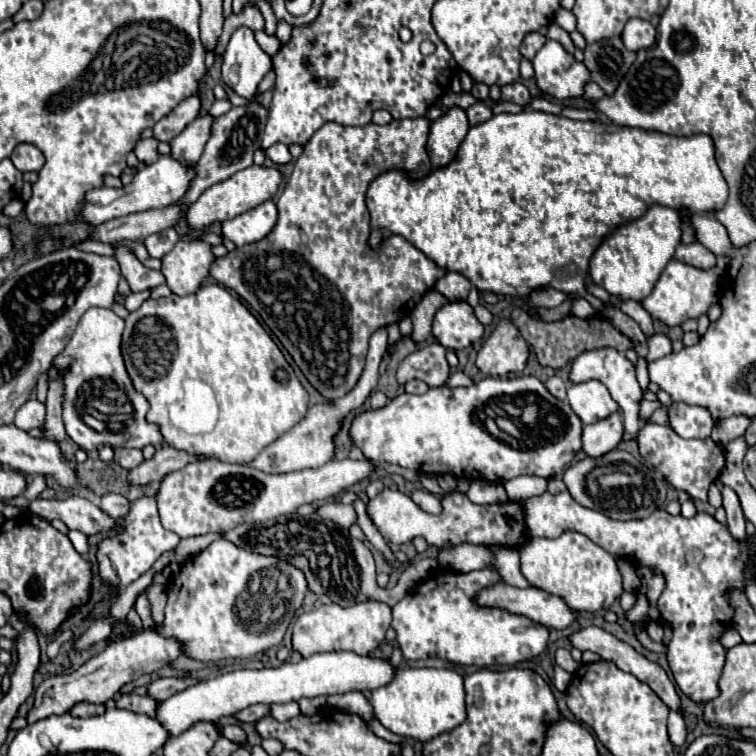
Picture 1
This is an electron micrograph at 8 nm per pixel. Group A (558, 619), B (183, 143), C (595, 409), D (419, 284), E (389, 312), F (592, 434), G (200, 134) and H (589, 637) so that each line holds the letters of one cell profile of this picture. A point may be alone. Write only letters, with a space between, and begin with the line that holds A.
A
B G
C
D E
F
H

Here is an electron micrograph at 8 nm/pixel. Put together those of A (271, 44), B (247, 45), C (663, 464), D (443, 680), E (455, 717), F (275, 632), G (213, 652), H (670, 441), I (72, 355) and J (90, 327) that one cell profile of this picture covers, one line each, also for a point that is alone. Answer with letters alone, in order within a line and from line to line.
A
B
C H
D E
F G
I J

